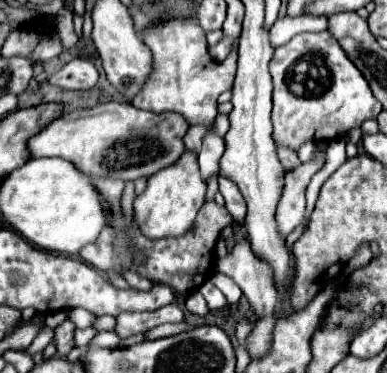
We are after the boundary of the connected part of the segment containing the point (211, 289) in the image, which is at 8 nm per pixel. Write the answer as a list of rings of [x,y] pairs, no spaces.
[[[206,281],[206,283],[200,287],[200,293],[204,295],[204,299],[206,299],[206,303],[208,303],[210,311],[214,311],[214,309],[222,309],[222,307],[226,305],[224,295],[214,287],[214,283],[212,283],[212,281]]]

